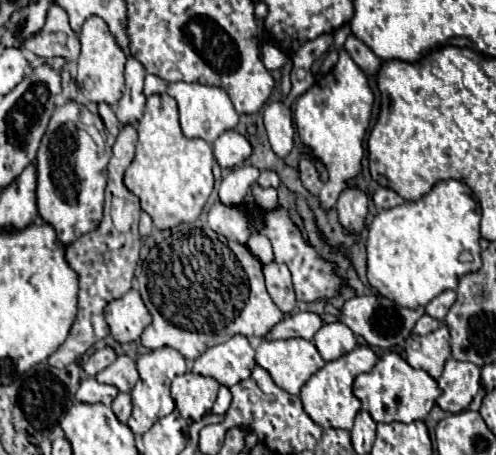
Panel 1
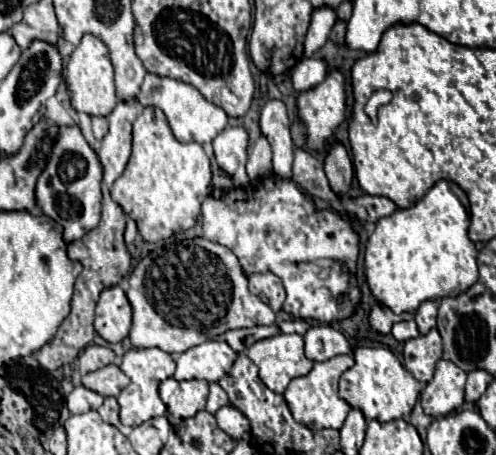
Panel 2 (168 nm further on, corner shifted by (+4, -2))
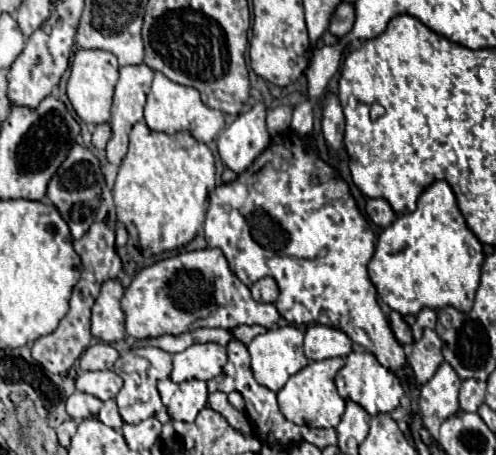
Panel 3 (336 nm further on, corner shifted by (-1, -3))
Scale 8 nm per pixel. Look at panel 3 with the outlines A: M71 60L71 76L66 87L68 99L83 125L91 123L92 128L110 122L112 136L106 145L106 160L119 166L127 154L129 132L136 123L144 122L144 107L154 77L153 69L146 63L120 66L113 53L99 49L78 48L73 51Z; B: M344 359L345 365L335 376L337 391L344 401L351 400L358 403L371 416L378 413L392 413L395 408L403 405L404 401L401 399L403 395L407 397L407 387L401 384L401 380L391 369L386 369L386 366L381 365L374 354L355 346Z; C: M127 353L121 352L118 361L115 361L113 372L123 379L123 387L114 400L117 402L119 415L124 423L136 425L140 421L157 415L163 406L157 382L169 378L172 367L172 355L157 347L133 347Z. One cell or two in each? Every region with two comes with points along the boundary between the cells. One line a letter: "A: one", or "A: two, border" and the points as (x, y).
A: two, border (120, 66), (109, 110), (110, 121)
B: one
C: one

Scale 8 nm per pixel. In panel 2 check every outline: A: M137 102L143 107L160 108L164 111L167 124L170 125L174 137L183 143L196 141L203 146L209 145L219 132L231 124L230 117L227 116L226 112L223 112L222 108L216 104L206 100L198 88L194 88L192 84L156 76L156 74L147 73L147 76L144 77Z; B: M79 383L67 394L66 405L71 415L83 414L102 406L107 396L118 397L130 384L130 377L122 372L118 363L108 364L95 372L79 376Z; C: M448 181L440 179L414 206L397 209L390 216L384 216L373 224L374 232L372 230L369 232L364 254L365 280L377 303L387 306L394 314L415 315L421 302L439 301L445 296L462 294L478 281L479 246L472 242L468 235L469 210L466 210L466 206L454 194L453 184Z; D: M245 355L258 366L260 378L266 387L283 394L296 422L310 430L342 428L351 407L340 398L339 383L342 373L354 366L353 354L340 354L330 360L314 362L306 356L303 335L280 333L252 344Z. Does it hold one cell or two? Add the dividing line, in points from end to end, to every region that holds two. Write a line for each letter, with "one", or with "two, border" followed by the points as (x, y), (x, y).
A: one
B: two, border (78, 383), (97, 391), (104, 397)
C: one
D: two, border (314, 362), (313, 366), (304, 375), (296, 377), (285, 388), (283, 395)

